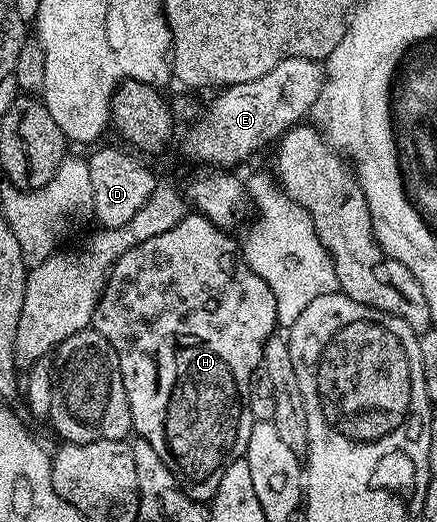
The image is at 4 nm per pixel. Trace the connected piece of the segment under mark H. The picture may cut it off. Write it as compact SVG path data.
M188 213L174 229L166 229L166 233L158 233L158 237L150 237L150 241L142 241L142 245L134 245L134 249L126 249L122 257L108 273L108 281L100 295L98 305L94 309L91 330L102 333L106 341L114 349L118 357L118 365L122 373L122 385L126 385L126 401L130 401L130 417L132 430L141 439L145 439L162 459L162 465L175 477L177 485L186 493L186 497L195 499L197 503L207 504L218 489L218 481L222 481L222 473L226 473L226 465L245 458L248 454L250 429L254 422L250 413L250 377L261 370L264 362L264 346L269 337L277 330L276 306L274 293L270 293L270 285L258 277L244 263L244 256L233 236L222 228L214 226L208 218L199 213Z

